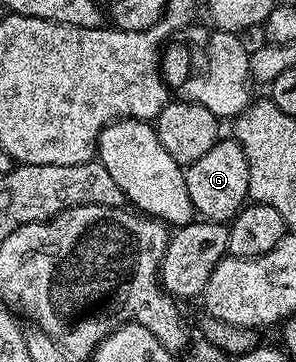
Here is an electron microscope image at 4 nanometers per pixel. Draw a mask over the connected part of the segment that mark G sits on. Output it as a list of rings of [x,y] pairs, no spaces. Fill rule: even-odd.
[[[221,137],[207,153],[198,157],[185,170],[186,189],[190,192],[193,212],[201,220],[209,223],[232,222],[236,214],[246,206],[248,186],[250,185],[250,169],[246,165],[246,153],[242,153],[242,145],[232,137]]]

